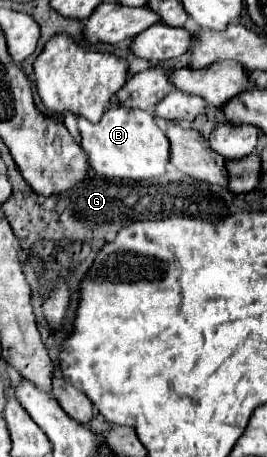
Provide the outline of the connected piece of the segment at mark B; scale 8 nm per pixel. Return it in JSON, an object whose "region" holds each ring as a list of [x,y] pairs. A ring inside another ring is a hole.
{"region":[[[113,107],[105,111],[99,123],[79,119],[81,147],[85,149],[91,167],[111,179],[147,181],[165,173],[165,161],[169,161],[169,141],[165,131],[155,123],[153,115],[139,109]]]}

